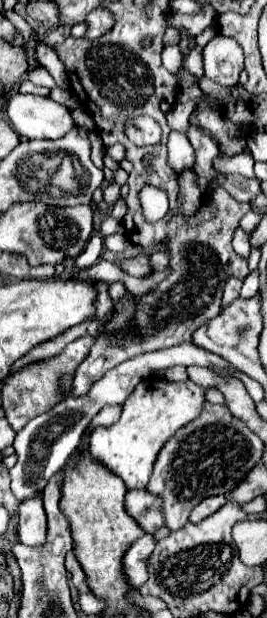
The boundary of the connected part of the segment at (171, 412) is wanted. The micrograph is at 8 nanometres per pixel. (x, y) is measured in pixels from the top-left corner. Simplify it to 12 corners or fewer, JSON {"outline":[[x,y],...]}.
{"outline":[[140,382],[90,456],[128,490],[148,484],[164,442],[194,420],[204,388]]}

